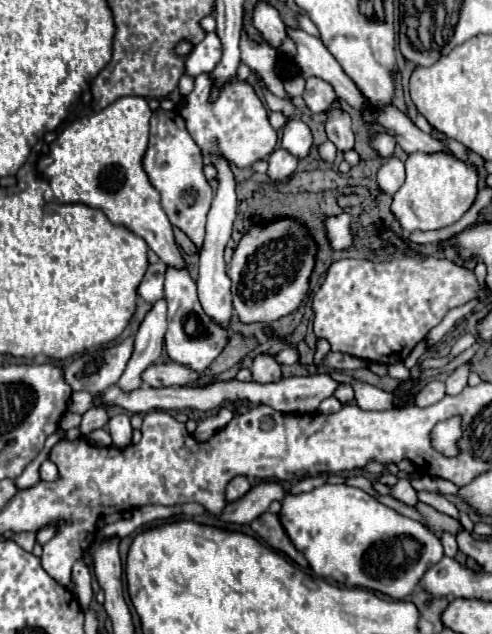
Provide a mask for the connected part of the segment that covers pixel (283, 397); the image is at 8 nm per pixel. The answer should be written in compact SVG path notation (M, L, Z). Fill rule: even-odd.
M306 375L306 377L284 377L278 383L256 383L256 381L212 381L206 385L182 385L182 387L148 387L142 385L140 389L134 389L132 393L124 393L120 387L108 387L102 391L100 399L102 403L96 403L82 415L80 423L80 433L90 435L96 429L102 429L108 423L108 407L118 405L126 409L128 413L148 413L154 409L162 411L184 411L184 409L198 409L198 411L214 411L222 407L224 403L240 403L246 401L248 405L270 405L276 411L282 413L314 413L318 405L330 397L336 391L338 383L330 379L328 375Z

